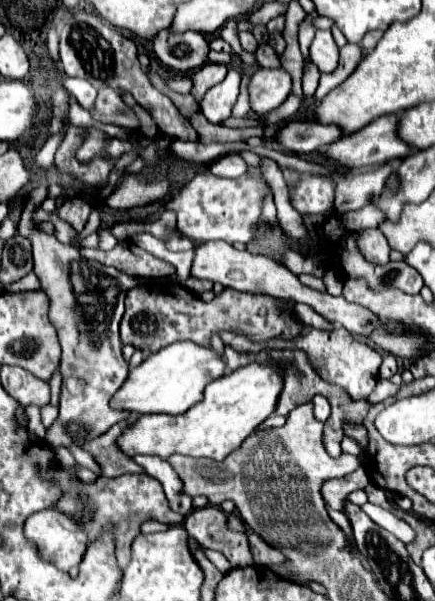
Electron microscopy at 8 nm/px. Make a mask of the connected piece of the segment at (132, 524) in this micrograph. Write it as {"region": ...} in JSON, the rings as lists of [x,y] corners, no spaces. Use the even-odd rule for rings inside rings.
{"region":[[[52,473],[52,481],[56,481],[56,485],[64,485],[64,489],[68,489],[68,493],[64,493],[64,499],[60,499],[54,505],[54,509],[60,509],[62,513],[76,517],[84,525],[90,539],[94,539],[102,529],[112,531],[116,535],[116,559],[122,569],[130,561],[130,543],[140,533],[140,525],[144,521],[156,519],[160,523],[164,523],[164,521],[182,523],[182,519],[184,519],[178,513],[172,513],[172,509],[168,507],[168,499],[164,495],[160,481],[156,481],[154,477],[150,477],[146,473],[126,473],[116,479],[98,477],[92,485],[86,485],[82,481],[80,481],[80,485],[72,485],[72,481],[68,481],[68,477],[64,477],[64,473]]]}

